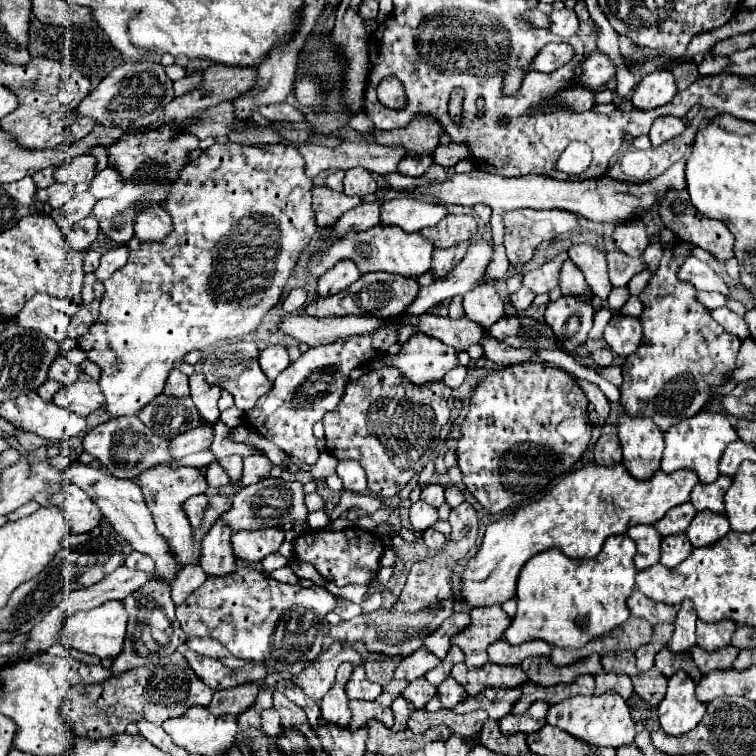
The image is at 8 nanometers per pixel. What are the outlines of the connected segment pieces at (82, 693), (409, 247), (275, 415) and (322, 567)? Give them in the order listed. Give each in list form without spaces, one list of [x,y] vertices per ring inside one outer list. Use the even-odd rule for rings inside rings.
[[[179,647],[177,651],[163,655],[157,661],[149,661],[121,675],[113,675],[99,685],[69,687],[61,715],[77,735],[101,739],[123,733],[127,723],[139,723],[145,719],[161,725],[165,719],[187,711],[191,705],[209,705],[213,691],[201,683],[201,679],[197,679],[183,653],[185,649]]]
[[[373,227],[361,233],[351,231],[343,239],[333,241],[333,245],[321,257],[313,257],[309,261],[307,269],[311,275],[321,277],[327,269],[333,267],[333,263],[341,259],[351,259],[357,263],[361,273],[387,271],[387,273],[399,273],[403,277],[419,277],[429,271],[431,253],[433,253],[433,243],[429,243],[429,239],[425,239],[421,233],[405,233],[401,231],[401,227]]]
[[[385,325],[375,333],[367,335],[355,335],[355,337],[345,337],[337,339],[335,343],[329,345],[319,345],[303,353],[295,363],[291,363],[273,383],[273,389],[263,395],[253,409],[245,413],[247,423],[263,437],[271,439],[279,449],[285,453],[293,455],[295,459],[313,465],[319,459],[320,452],[317,451],[315,435],[311,433],[311,427],[315,421],[323,419],[325,413],[333,411],[341,395],[345,391],[345,385],[349,381],[351,369],[381,357],[387,353],[387,349],[397,343],[397,327]]]
[[[349,527],[349,529],[341,529],[341,531],[307,529],[293,543],[293,555],[299,561],[311,563],[321,577],[325,577],[327,581],[331,581],[339,587],[349,585],[349,583],[367,585],[381,569],[379,559],[383,555],[383,543],[381,543],[379,535],[373,535],[359,527]]]

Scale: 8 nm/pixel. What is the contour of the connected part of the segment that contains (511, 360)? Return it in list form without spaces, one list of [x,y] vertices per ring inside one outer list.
[[[485,335],[485,339],[481,339],[479,345],[483,347],[483,355],[497,365],[515,365],[515,363],[531,361],[531,355],[533,355],[531,349],[509,347],[501,341],[495,341],[491,335]]]

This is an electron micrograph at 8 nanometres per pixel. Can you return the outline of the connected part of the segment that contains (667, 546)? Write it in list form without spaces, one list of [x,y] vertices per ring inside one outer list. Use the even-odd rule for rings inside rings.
[[[685,533],[663,537],[663,543],[661,543],[661,563],[665,567],[673,569],[681,561],[685,561],[691,551],[693,551],[693,545],[689,543],[689,539],[687,539]]]

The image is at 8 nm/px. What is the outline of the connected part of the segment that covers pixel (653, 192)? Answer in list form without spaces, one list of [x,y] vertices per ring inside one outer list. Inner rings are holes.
[[[685,159],[671,165],[663,175],[643,181],[643,183],[631,183],[631,181],[615,181],[609,177],[599,179],[587,179],[587,181],[557,181],[545,175],[527,175],[527,177],[501,177],[501,175],[489,175],[487,171],[473,169],[467,175],[455,173],[447,181],[427,181],[427,179],[415,179],[401,173],[389,173],[385,175],[385,181],[391,189],[405,191],[411,195],[419,195],[423,199],[433,199],[433,203],[445,203],[445,205],[475,205],[485,203],[493,209],[491,217],[491,229],[495,237],[495,257],[487,269],[487,275],[483,281],[493,283],[507,277],[509,261],[503,247],[503,213],[531,207],[531,209],[563,209],[573,211],[575,215],[587,217],[597,223],[627,223],[631,219],[641,219],[645,213],[651,211],[653,205],[657,205],[659,197],[665,195],[669,189],[685,189]]]

